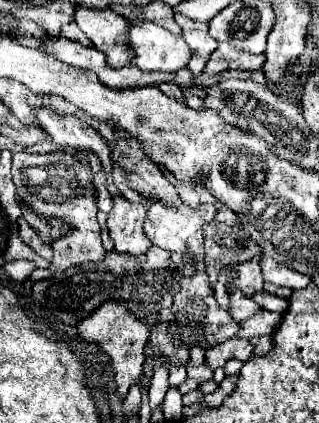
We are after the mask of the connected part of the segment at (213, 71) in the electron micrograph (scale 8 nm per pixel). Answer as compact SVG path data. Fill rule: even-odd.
M220 46L212 58L208 60L204 74L206 76L218 76L224 70L240 70L240 72L254 72L260 70L264 64L264 54L248 54L244 50L236 50L230 46Z

